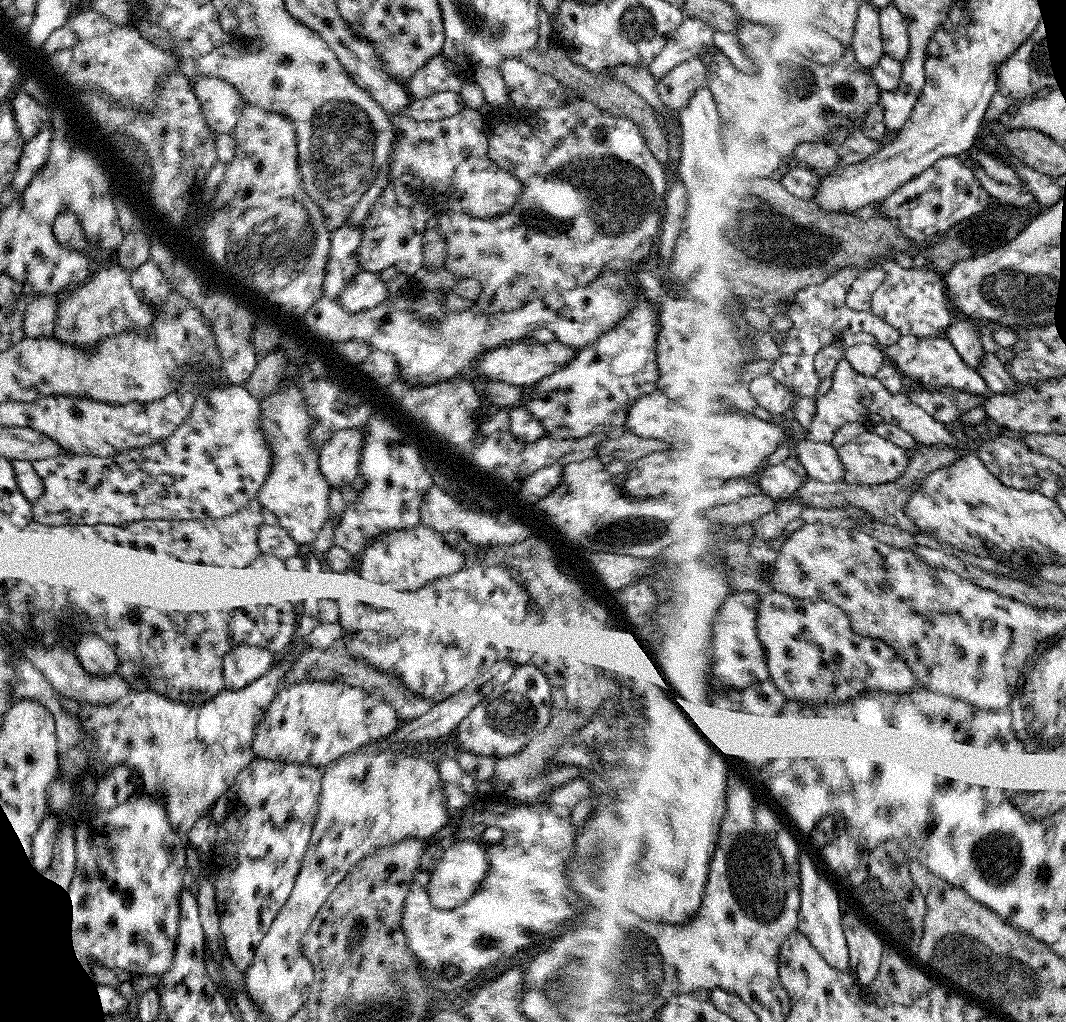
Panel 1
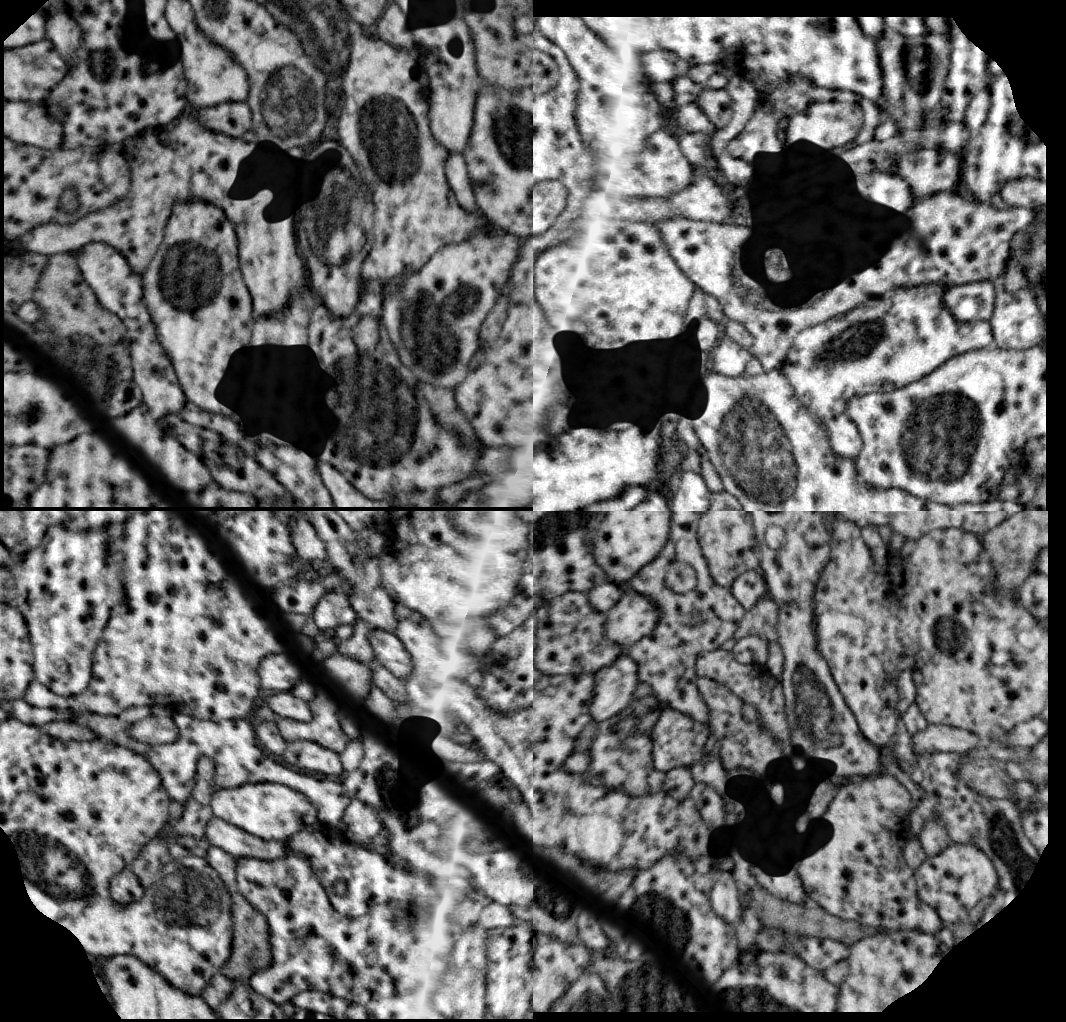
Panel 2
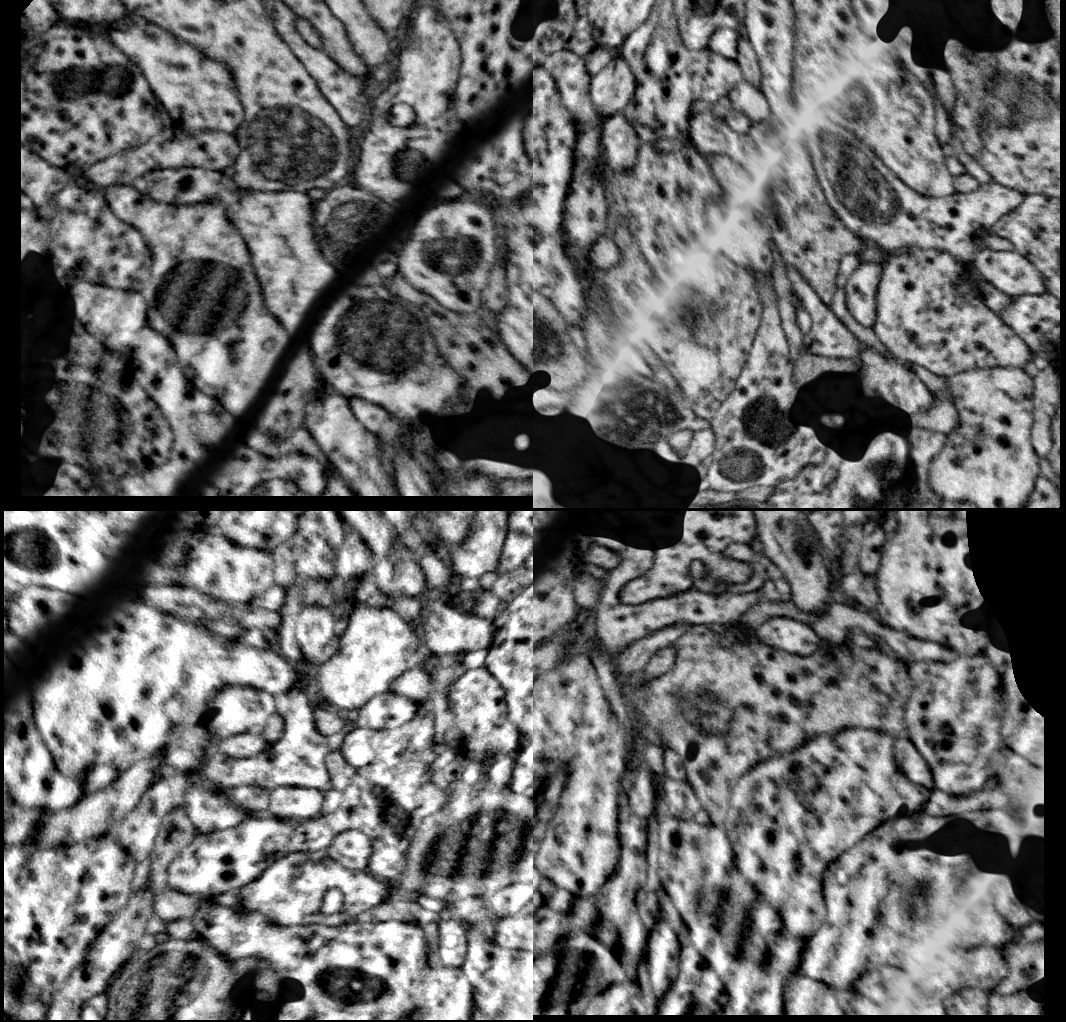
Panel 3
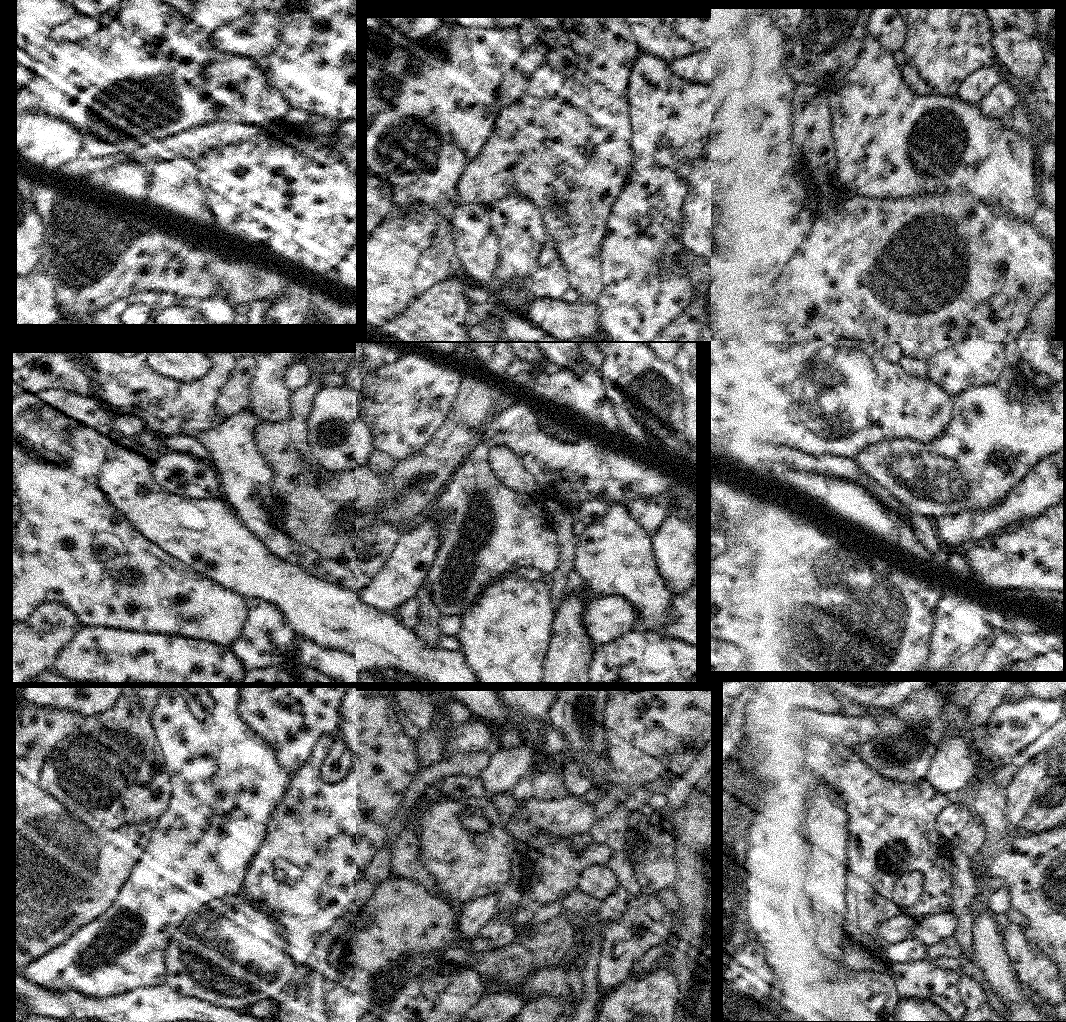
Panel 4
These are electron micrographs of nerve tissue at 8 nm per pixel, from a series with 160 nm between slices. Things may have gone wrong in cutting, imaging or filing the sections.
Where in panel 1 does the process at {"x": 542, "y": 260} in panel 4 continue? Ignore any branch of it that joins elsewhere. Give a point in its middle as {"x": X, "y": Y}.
{"x": 275, "y": 541}

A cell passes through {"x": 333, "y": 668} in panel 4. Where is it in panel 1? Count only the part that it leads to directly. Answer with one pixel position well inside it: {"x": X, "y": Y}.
{"x": 740, "y": 661}

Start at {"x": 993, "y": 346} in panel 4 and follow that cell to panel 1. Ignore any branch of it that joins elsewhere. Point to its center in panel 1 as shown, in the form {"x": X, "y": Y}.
{"x": 221, "y": 105}

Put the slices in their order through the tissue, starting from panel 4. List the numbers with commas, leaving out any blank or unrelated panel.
4, 1, 3, 2

